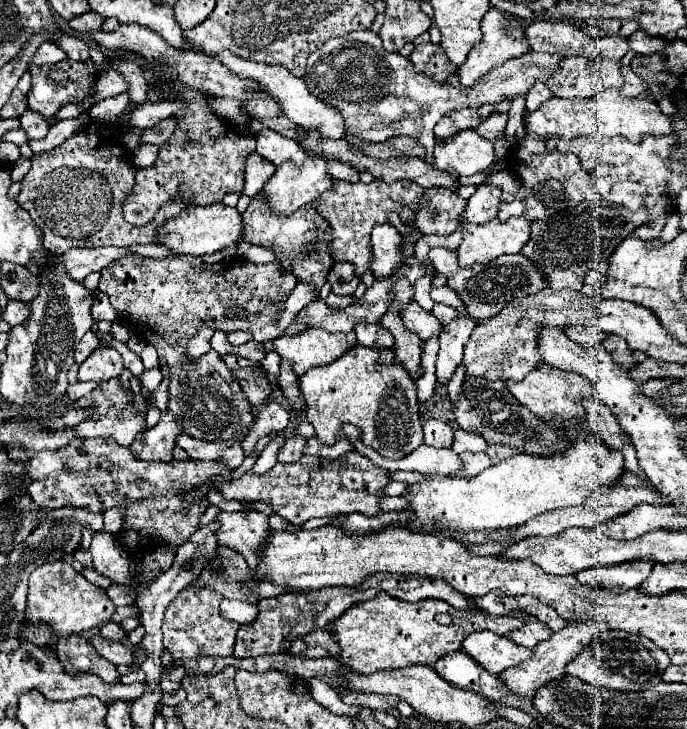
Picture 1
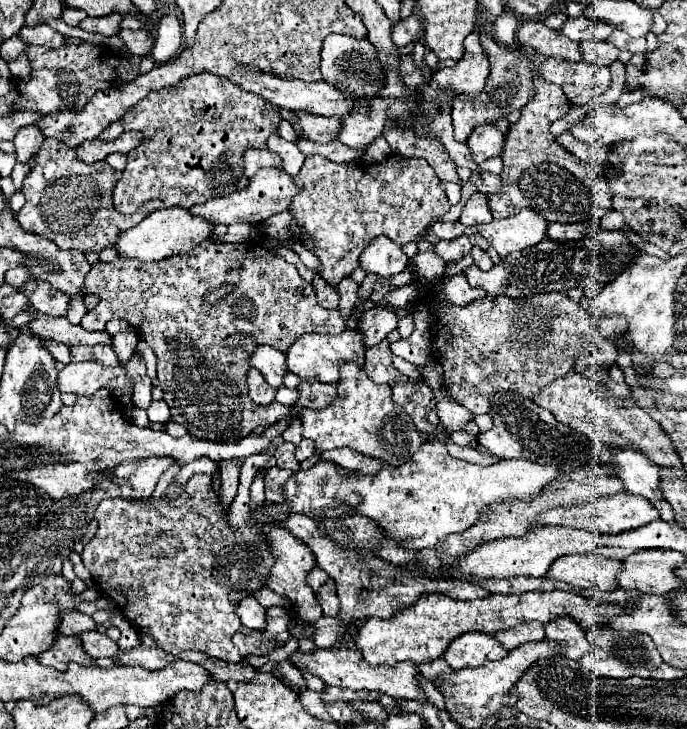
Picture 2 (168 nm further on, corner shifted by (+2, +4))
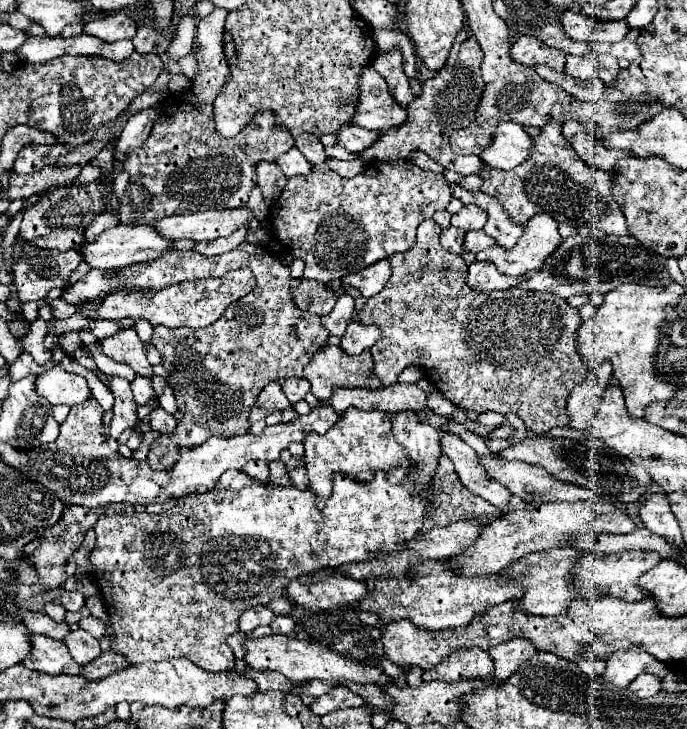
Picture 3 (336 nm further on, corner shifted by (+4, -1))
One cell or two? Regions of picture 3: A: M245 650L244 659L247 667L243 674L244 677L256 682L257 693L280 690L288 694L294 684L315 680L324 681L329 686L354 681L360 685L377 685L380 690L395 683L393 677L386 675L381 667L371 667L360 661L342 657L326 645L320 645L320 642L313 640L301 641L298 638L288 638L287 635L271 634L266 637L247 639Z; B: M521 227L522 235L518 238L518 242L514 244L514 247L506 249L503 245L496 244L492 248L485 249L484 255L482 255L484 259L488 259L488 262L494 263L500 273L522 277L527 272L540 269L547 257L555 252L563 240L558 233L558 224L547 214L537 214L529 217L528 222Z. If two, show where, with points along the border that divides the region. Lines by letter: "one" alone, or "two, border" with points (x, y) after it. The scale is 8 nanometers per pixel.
A: two, border (246, 667), (277, 671), (295, 683)
B: one

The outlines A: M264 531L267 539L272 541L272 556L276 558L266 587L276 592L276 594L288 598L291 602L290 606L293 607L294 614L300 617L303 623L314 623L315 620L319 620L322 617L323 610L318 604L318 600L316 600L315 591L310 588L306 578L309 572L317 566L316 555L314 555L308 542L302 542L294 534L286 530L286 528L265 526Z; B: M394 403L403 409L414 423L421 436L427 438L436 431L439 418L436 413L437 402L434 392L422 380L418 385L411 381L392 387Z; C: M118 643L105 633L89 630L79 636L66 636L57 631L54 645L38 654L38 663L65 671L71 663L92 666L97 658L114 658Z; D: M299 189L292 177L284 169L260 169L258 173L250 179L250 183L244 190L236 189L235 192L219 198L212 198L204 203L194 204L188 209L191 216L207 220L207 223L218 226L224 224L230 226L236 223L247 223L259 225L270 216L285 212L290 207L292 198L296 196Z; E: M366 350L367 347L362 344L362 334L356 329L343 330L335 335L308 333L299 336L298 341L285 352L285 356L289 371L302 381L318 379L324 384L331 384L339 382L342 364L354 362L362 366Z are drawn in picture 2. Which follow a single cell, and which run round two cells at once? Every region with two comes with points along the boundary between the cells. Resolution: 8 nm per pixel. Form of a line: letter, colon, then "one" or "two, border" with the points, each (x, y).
A: one
B: one
C: two, border (79, 636), (82, 650), (93, 659)
D: one
E: one

